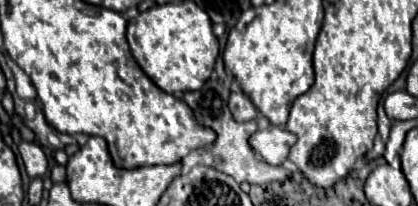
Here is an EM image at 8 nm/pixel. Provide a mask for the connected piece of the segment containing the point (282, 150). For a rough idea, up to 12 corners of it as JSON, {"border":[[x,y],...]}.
{"border":[[280,126],[250,136],[272,166],[282,164],[296,136]]}

